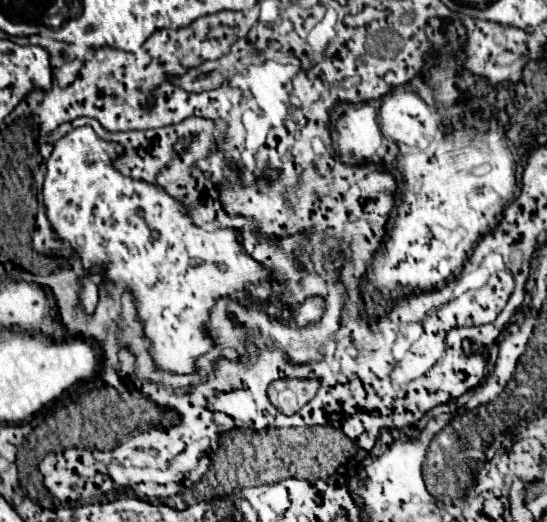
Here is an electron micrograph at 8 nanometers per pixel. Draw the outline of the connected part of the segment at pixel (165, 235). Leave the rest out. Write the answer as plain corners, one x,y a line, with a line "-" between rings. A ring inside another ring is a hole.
86,125
70,131
60,141
56,141
52,155
46,161
46,177
42,187
46,215
52,225
54,237
58,241
70,243
70,247
82,261
82,269
86,271
86,277
80,277
82,287
78,291
78,305
84,313
92,315
96,311
100,289
104,285
128,291
134,299
136,319
142,323
144,337
150,339
150,355
156,369
176,375
196,373
196,359
214,347
214,337
204,331
204,325
208,323
210,311
218,303
218,299
236,299
246,309
252,305
246,283
270,281
270,297
264,299
264,309
272,321
304,329
322,319
326,311
324,297
312,295
298,305
280,303
278,297
286,293
284,281
272,269
268,269
264,263
256,261
244,251
242,241
238,241
239,237
242,239
242,231
206,233
201,227
194,225
182,203
178,203
165,192
158,191
156,185
122,175
114,167
114,161
122,155
122,145
100,139
92,131
92,127
-
96,265
100,265
100,271
94,269

